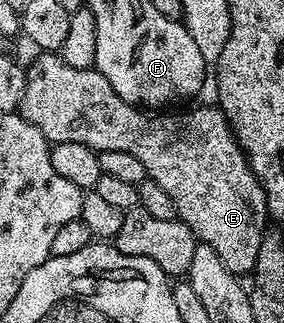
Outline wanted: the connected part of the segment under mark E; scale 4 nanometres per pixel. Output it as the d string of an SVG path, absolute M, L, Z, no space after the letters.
M42 53L37 57L39 59L34 64L26 67L24 97L18 106L22 118L36 125L51 145L76 141L76 145L88 145L88 149L96 152L112 149L119 153L132 153L132 157L144 164L147 179L156 181L156 185L172 197L177 218L192 229L194 238L215 251L224 269L239 277L249 276L256 265L256 253L260 253L262 236L268 230L266 194L241 145L234 138L234 131L221 107L194 107L191 111L166 109L155 113L124 101L124 97L108 85L108 77L94 67L72 69L72 65L65 63L58 53Z

